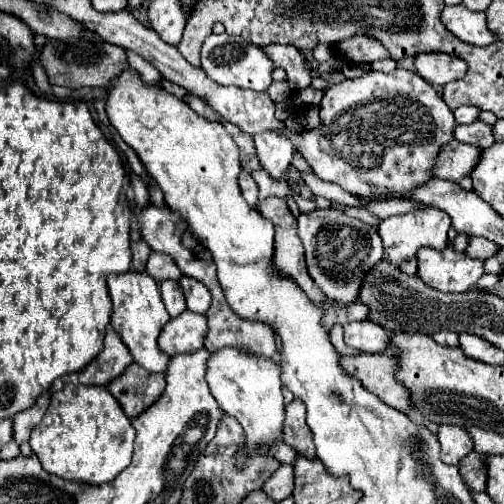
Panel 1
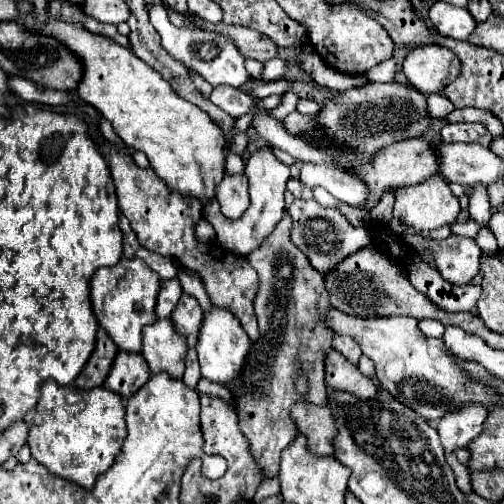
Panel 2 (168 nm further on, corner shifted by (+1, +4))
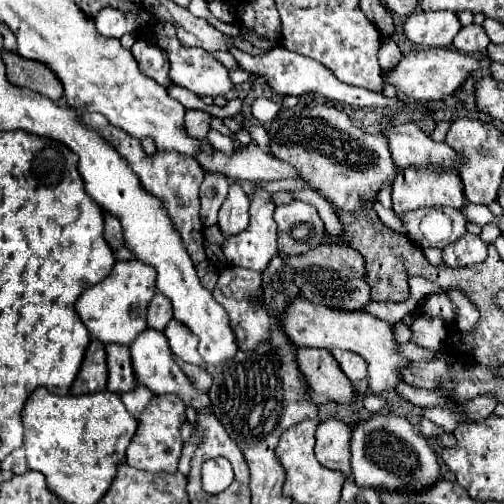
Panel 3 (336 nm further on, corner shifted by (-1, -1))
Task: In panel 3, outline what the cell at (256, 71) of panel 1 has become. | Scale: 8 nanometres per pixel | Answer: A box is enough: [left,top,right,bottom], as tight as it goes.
[156,22,234,96]

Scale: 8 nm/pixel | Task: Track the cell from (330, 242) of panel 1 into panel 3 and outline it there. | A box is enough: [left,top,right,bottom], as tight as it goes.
[274,200,324,254]

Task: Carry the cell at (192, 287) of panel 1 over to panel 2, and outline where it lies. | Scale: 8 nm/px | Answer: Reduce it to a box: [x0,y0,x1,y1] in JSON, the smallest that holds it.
[172,293,202,347]

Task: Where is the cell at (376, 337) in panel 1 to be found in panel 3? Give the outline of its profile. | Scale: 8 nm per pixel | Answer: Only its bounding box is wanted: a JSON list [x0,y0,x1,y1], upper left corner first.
[332,350,366,382]

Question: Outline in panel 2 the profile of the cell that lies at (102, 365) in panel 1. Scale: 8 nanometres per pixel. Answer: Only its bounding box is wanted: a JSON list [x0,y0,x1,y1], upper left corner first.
[74,329,118,391]

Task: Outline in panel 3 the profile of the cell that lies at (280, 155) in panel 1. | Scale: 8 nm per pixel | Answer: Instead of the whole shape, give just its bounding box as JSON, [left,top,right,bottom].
[222,190,278,272]

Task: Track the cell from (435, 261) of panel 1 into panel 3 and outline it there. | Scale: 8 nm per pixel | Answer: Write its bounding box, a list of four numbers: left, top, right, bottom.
[442,234,486,268]

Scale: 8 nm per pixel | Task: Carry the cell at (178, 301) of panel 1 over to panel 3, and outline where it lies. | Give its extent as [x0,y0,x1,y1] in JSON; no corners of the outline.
[146,294,172,332]

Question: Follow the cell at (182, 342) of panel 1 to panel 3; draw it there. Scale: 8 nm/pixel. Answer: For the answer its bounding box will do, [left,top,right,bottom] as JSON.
[130,330,210,412]

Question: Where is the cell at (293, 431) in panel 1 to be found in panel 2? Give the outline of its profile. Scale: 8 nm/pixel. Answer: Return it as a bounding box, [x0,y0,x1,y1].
[290,401,334,455]

